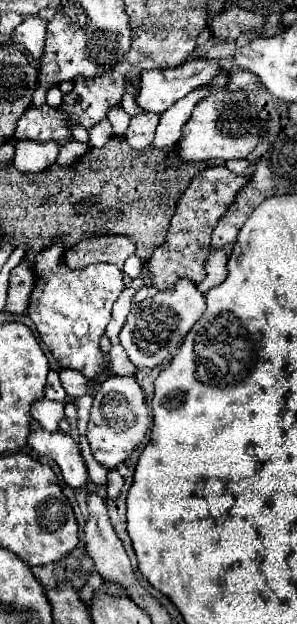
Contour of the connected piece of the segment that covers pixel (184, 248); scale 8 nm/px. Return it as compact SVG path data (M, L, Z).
M226 167L204 169L192 179L188 189L178 199L176 213L174 213L174 217L170 221L170 227L168 227L166 243L156 247L152 257L146 261L146 269L150 271L152 285L158 291L170 289L176 283L176 279L182 279L182 277L186 277L194 283L204 281L204 277L206 277L204 259L210 251L212 229L216 227L218 219L226 213L228 205L234 201L238 189L246 183L246 179L248 177L236 175L236 173L228 171Z

